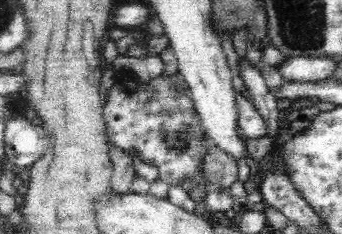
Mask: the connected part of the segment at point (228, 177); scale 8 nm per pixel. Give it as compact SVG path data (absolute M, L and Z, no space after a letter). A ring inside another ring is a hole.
M210 145L202 161L202 171L212 188L227 190L237 181L237 164L223 149Z

